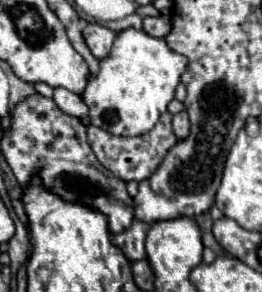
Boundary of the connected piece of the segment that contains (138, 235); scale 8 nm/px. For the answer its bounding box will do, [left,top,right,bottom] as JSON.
[111,221,147,261]

